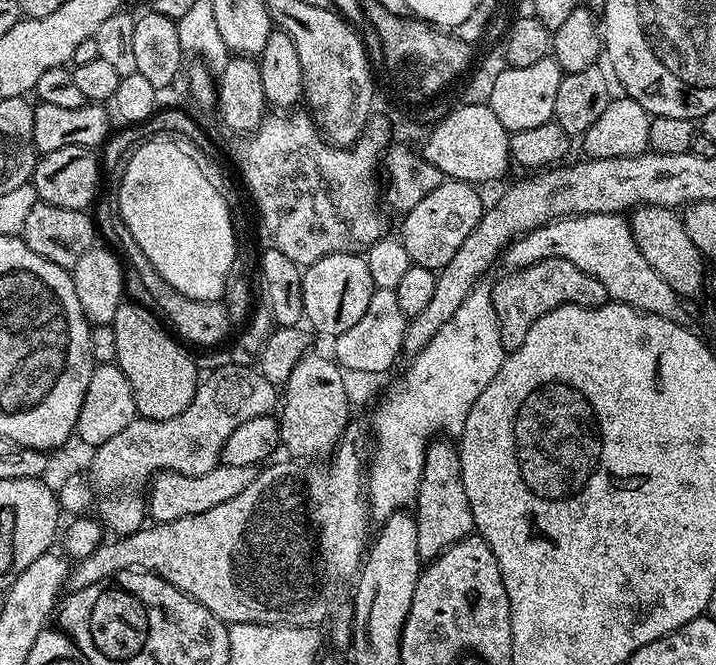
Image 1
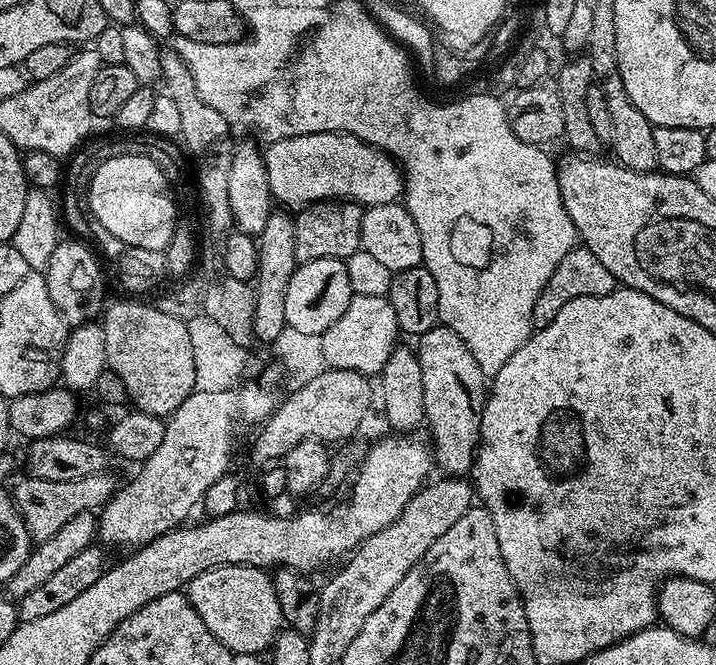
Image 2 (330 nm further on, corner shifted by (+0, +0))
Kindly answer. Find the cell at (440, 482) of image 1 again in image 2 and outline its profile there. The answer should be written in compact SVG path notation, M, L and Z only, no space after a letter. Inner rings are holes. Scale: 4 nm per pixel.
M443 326L431 328L419 336L418 344L422 386L426 393L424 424L428 428L435 467L452 478L467 477L473 471L480 443L486 378L478 362L474 362L474 354L466 350L462 338L458 338L454 330Z

